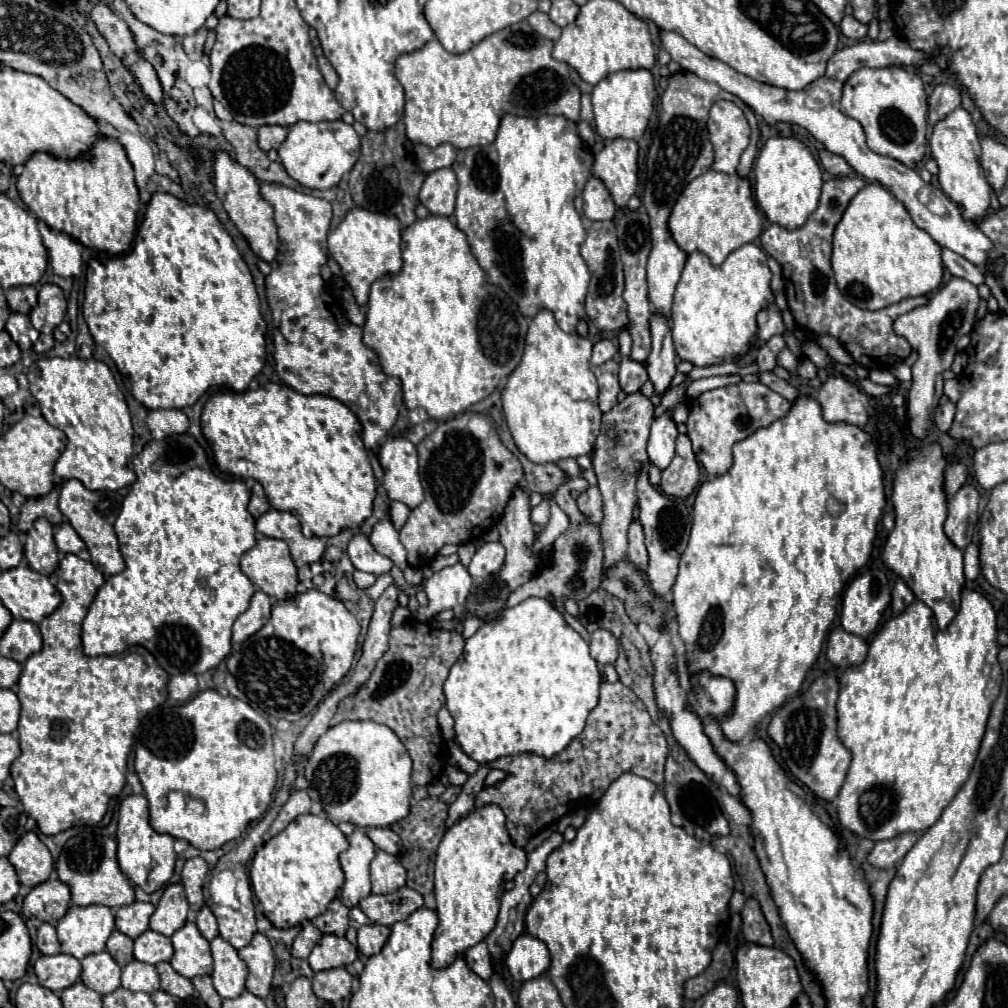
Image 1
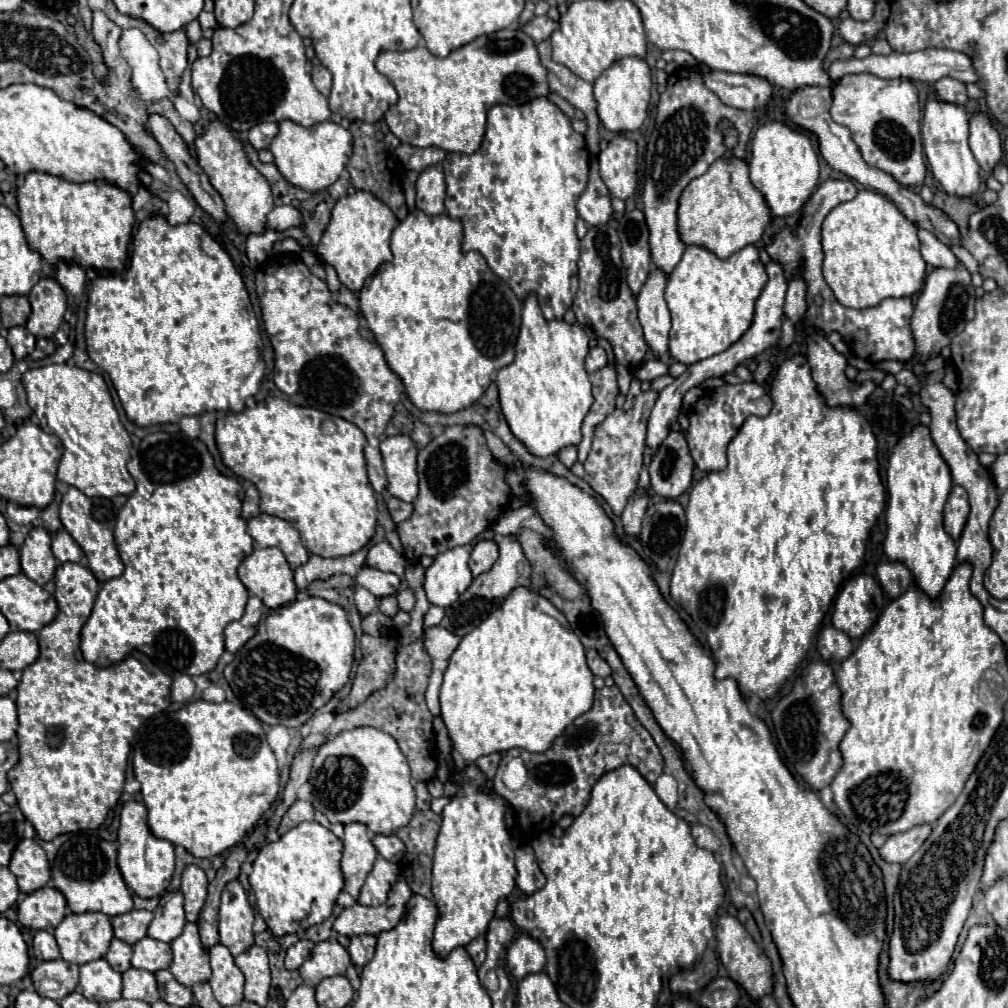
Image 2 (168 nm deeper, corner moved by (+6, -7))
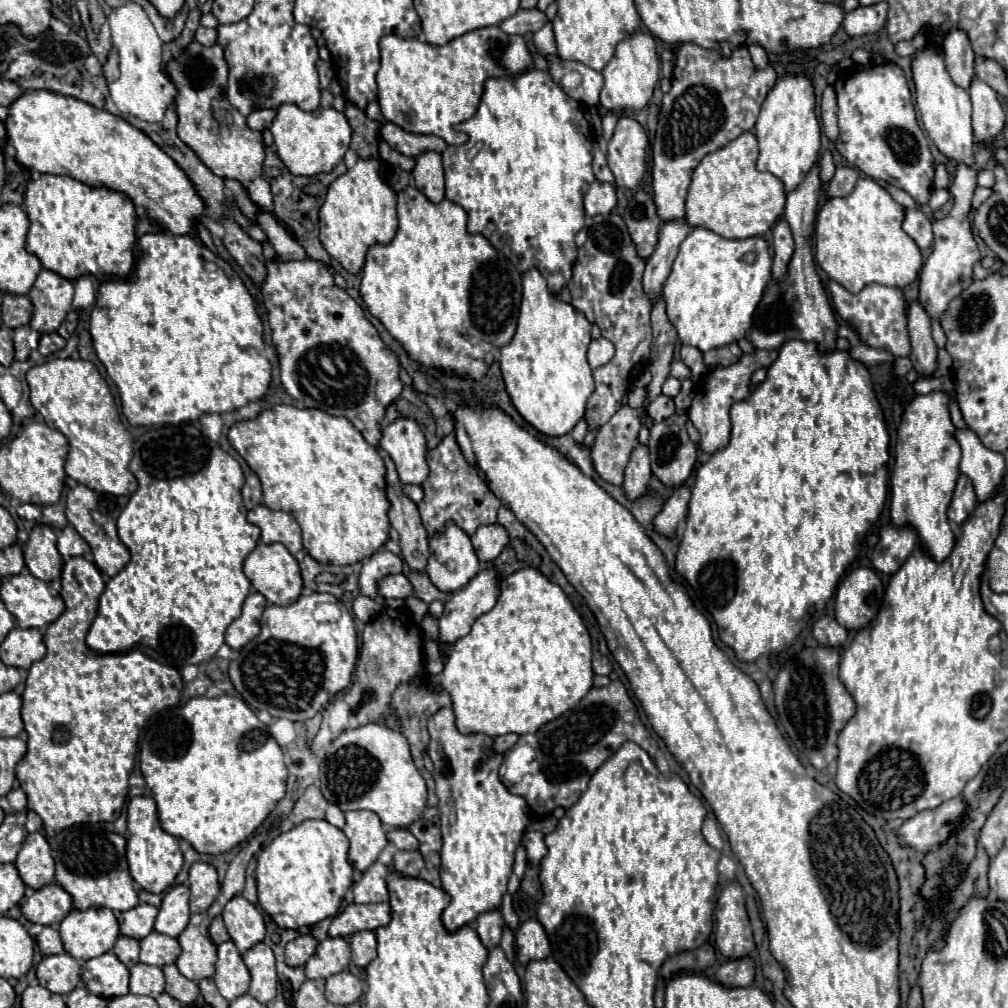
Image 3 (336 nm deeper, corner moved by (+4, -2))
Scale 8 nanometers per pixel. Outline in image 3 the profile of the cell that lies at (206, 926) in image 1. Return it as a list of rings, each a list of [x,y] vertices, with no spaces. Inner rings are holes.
[[[215,916],[215,918],[213,918],[211,928],[209,928],[209,936],[211,936],[211,940],[213,940],[215,944],[221,944],[221,942],[229,940],[229,934],[227,934],[227,930],[225,930],[225,924],[223,924],[221,916]]]

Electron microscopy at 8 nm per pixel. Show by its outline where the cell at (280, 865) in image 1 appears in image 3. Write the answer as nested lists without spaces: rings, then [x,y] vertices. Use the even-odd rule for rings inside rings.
[[[305,820],[291,828],[289,832],[279,834],[257,856],[255,880],[259,906],[275,920],[279,928],[293,930],[297,930],[299,926],[313,926],[323,918],[335,916],[345,892],[351,888],[353,868],[347,860],[347,850],[349,850],[347,836],[339,828],[331,826],[327,820]]]

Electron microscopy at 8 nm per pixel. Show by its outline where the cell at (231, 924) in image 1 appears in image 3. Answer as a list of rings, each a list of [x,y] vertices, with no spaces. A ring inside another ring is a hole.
[[[239,894],[225,904],[223,922],[241,954],[251,946],[259,944],[265,936],[265,924],[261,912]]]

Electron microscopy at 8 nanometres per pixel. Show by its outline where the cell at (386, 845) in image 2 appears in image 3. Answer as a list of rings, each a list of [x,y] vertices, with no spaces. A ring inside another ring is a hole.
[[[391,828],[387,830],[387,840],[397,848],[397,850],[417,850],[419,842],[417,838],[403,828]]]

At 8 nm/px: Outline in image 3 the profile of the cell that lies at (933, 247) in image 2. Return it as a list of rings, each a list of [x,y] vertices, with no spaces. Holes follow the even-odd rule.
[[[905,210],[903,230],[917,242],[921,250],[929,250],[933,246],[933,230],[929,218],[921,210]]]

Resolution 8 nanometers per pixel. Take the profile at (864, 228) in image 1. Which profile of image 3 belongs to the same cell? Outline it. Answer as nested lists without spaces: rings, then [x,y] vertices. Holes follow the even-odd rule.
[[[859,178],[855,190],[845,198],[831,198],[823,204],[815,222],[815,258],[825,274],[851,294],[867,284],[905,288],[919,276],[923,256],[915,240],[901,228],[905,208],[891,194],[869,178]]]

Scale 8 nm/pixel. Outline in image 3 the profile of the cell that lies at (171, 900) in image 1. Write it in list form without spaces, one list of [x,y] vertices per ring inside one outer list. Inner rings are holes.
[[[179,884],[167,890],[163,904],[159,908],[159,916],[155,918],[155,930],[159,934],[167,934],[177,938],[187,922],[189,922],[189,888]]]

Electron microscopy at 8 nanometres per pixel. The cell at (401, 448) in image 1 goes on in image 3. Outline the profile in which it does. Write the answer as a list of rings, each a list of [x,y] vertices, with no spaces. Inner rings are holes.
[[[397,418],[383,430],[379,444],[395,462],[401,484],[423,484],[429,474],[425,462],[425,436],[417,422],[409,418]]]

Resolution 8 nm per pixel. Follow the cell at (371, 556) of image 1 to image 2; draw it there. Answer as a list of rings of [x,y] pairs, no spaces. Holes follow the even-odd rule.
[[[363,567],[359,571],[359,577],[357,577],[357,583],[363,585],[365,589],[369,589],[375,597],[389,597],[389,595],[395,595],[401,587],[401,579],[393,573],[383,573],[379,569],[371,569],[371,567]]]

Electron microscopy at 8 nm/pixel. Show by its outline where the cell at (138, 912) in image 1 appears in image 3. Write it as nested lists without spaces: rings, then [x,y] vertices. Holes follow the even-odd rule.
[[[137,904],[135,908],[131,908],[127,912],[115,912],[115,916],[117,916],[123,936],[141,940],[153,930],[153,922],[155,922],[157,912],[159,910],[151,904]]]

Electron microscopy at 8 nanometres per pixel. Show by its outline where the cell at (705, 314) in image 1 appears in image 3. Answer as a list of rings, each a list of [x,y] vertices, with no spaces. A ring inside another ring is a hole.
[[[693,228],[681,242],[673,270],[663,284],[667,316],[681,344],[709,352],[747,338],[753,312],[771,280],[771,256],[763,238],[727,240],[707,228]]]

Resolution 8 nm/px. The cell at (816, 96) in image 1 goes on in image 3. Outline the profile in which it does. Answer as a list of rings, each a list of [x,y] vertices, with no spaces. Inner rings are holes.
[[[751,46],[751,58],[753,58],[753,64],[757,70],[763,70],[767,66],[767,54],[761,46]]]

